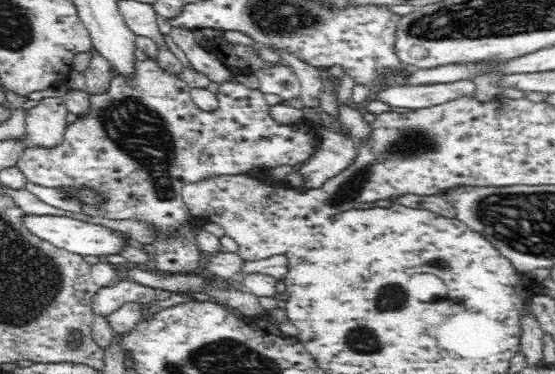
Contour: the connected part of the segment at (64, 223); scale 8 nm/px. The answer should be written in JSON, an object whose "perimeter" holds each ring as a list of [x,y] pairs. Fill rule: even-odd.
{"perimeter":[[[57,213],[55,216],[53,215],[35,215],[35,214],[28,214],[25,215],[23,220],[25,228],[37,238],[44,240],[45,242],[49,242],[56,246],[57,248],[62,248],[67,252],[81,255],[83,256],[106,256],[107,254],[118,254],[121,247],[124,247],[125,241],[123,238],[127,237],[126,234],[122,234],[122,232],[115,232],[110,228],[105,226],[101,226],[95,223],[89,223],[81,218],[76,218],[74,215],[68,214],[60,214]]]}

